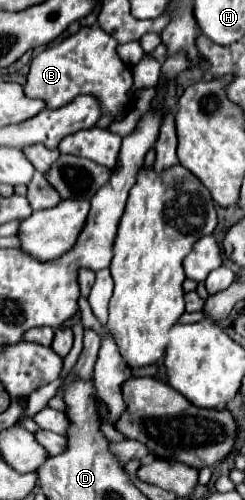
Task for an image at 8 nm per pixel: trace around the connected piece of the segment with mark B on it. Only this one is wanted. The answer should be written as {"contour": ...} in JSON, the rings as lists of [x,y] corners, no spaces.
{"contour":[[[98,26],[81,27],[77,33],[47,47],[31,61],[25,95],[45,99],[47,109],[59,109],[71,103],[77,95],[93,95],[101,105],[101,115],[121,121],[133,105],[129,95],[133,87],[133,75],[131,69],[119,59],[115,47],[117,41]]]}

